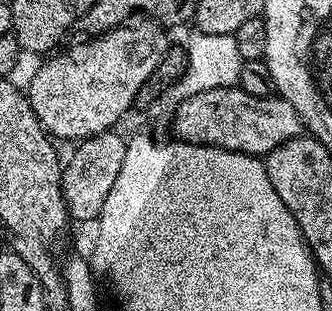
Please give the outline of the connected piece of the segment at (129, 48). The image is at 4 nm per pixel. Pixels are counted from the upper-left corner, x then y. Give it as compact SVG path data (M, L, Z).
M132 21L127 25L115 27L113 31L105 31L103 35L85 38L83 40L85 43L76 43L69 49L69 51L61 50L59 53L53 54L51 57L45 58L43 60L45 63L33 73L32 80L29 81L28 87L26 86L26 94L30 101L30 105L34 109L34 113L38 117L38 121L43 125L45 131L48 132L53 140L59 141L59 139L72 139L71 141L79 141L82 139L89 139L103 131L113 130L113 128L117 126L116 122L118 122L127 111L131 112L133 110L133 103L138 94L138 89L141 89L142 85L145 84L146 79L150 77L152 72L154 72L154 69L158 68L158 63L162 61L162 57L166 53L170 44L170 38L168 38L169 32L165 30L160 23L156 21L144 21L148 23L136 22L137 21Z

